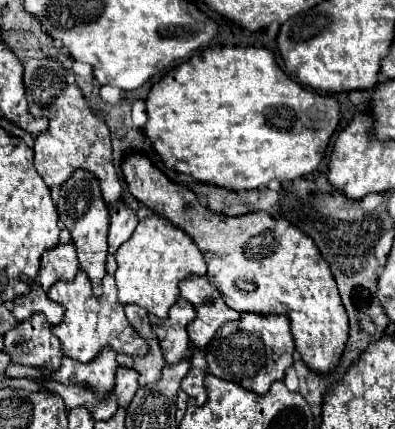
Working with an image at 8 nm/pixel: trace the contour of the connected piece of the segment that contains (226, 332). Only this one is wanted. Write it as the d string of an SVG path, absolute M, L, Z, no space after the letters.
M240 314L238 322L228 322L222 326L206 348L208 372L244 386L254 394L268 394L272 382L284 378L286 368L292 366L294 356L294 340L290 336L290 324L286 316L256 316L256 314Z

